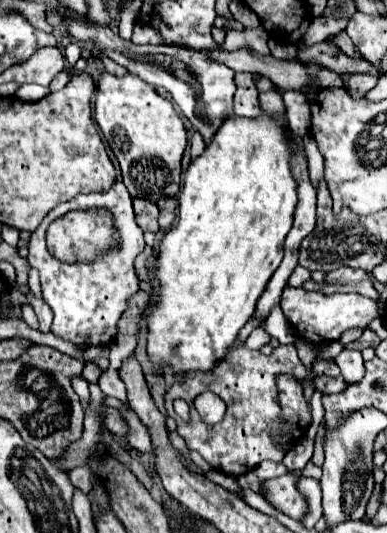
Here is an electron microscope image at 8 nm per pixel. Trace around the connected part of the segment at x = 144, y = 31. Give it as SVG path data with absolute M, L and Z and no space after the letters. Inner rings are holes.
M137 23L135 29L133 29L131 41L133 41L135 45L143 45L143 43L153 43L153 45L157 45L157 43L159 43L159 35L155 35L155 31L151 31L151 27L143 27L141 23Z

